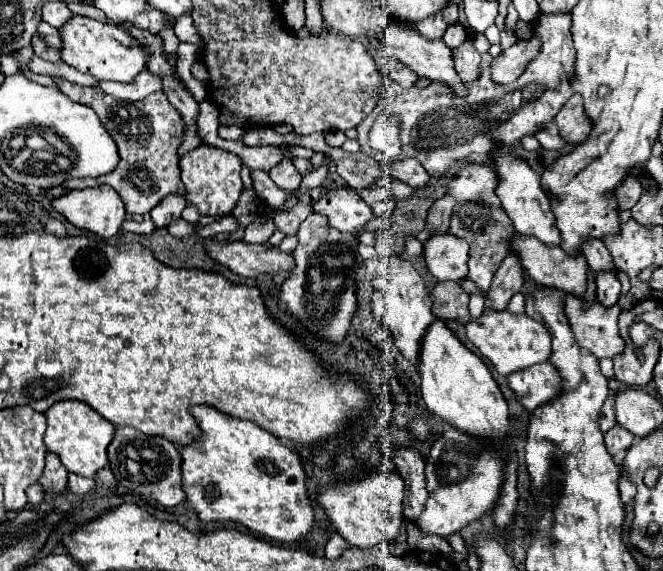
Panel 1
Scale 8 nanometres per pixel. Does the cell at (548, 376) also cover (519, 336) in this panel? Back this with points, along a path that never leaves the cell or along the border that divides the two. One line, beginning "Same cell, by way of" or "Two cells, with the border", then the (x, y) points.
Two cells, with the border (507, 377), (510, 376), (510, 373), (518, 372), (520, 369), (530, 368), (535, 364), (542, 364), (543, 362), (549, 361)

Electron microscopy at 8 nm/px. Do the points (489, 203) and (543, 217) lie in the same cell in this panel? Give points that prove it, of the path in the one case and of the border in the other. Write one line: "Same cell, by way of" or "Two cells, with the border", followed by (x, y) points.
Two cells, with the border (495, 169), (498, 175), (497, 196), (505, 212), (509, 215), (517, 234)

